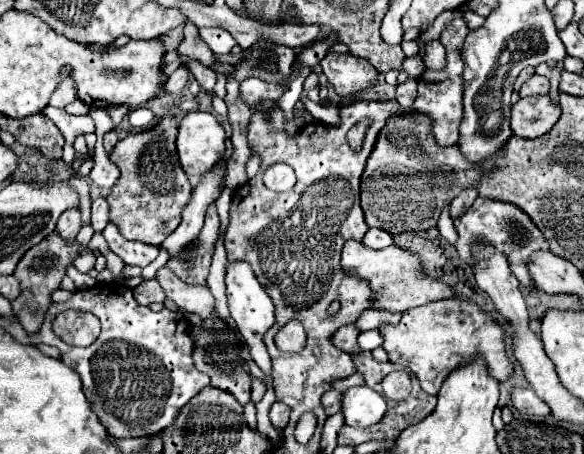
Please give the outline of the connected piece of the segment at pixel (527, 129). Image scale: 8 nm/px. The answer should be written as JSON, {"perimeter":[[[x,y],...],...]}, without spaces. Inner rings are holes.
{"perimeter":[[[525,97],[513,105],[511,129],[517,137],[541,137],[553,129],[561,111],[545,97]]]}

